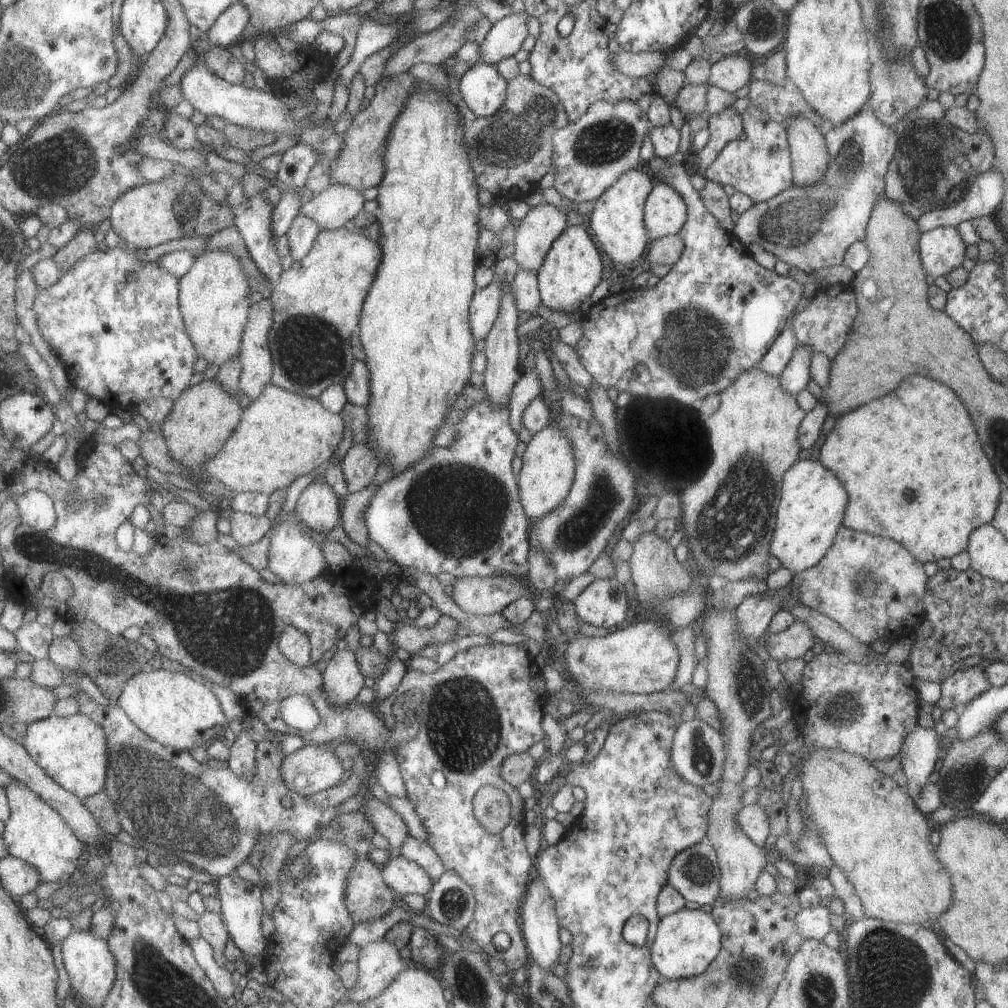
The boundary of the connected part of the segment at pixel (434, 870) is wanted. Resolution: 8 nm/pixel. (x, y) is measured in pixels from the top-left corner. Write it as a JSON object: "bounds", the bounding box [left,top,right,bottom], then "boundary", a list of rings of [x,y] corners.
{"bounds":[398,835,448,882],"boundary":[[[413,835],[408,838],[408,842],[402,846],[402,849],[398,851],[398,853],[406,856],[410,860],[419,862],[430,874],[432,874],[432,878],[438,882],[448,868],[446,868],[446,864],[444,864],[444,860],[442,860],[442,856],[440,853],[432,846],[432,844],[428,842],[424,842],[424,840],[420,840]]]}

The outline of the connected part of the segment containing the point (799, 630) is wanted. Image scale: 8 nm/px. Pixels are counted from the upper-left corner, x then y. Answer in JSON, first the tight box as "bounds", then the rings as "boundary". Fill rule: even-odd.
{"bounds":[764,620,816,662],"boundary":[[[795,620],[786,630],[772,633],[768,642],[764,642],[769,656],[776,662],[786,662],[790,659],[803,658],[816,641],[808,624]]]}

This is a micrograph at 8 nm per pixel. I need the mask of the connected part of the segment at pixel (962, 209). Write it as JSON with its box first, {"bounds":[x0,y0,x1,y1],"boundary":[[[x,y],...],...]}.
{"bounds":[914,167,1004,234],"boundary":[[[992,167],[988,172],[984,172],[984,176],[980,174],[974,180],[962,202],[950,208],[922,213],[922,216],[914,220],[920,228],[920,234],[940,226],[956,226],[964,221],[972,221],[974,218],[994,215],[994,210],[998,208],[1004,196],[1002,178],[1004,176]]]}

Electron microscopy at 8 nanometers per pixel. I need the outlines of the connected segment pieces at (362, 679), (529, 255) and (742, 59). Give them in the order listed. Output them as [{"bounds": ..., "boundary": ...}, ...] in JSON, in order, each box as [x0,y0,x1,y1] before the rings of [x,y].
[{"bounds":[324,649,366,706],"boundary":[[[346,649],[334,651],[325,670],[324,690],[332,704],[346,706],[360,696],[366,686],[366,675],[360,668],[357,652]]]},{"bounds":[514,202,569,274],"boundary":[[[546,202],[532,208],[517,236],[514,258],[519,268],[539,274],[555,242],[569,227],[568,216],[558,205]]]},{"bounds":[708,53,752,93],"boundary":[[[745,53],[726,55],[711,66],[708,83],[729,93],[752,81],[752,61]]]}]

